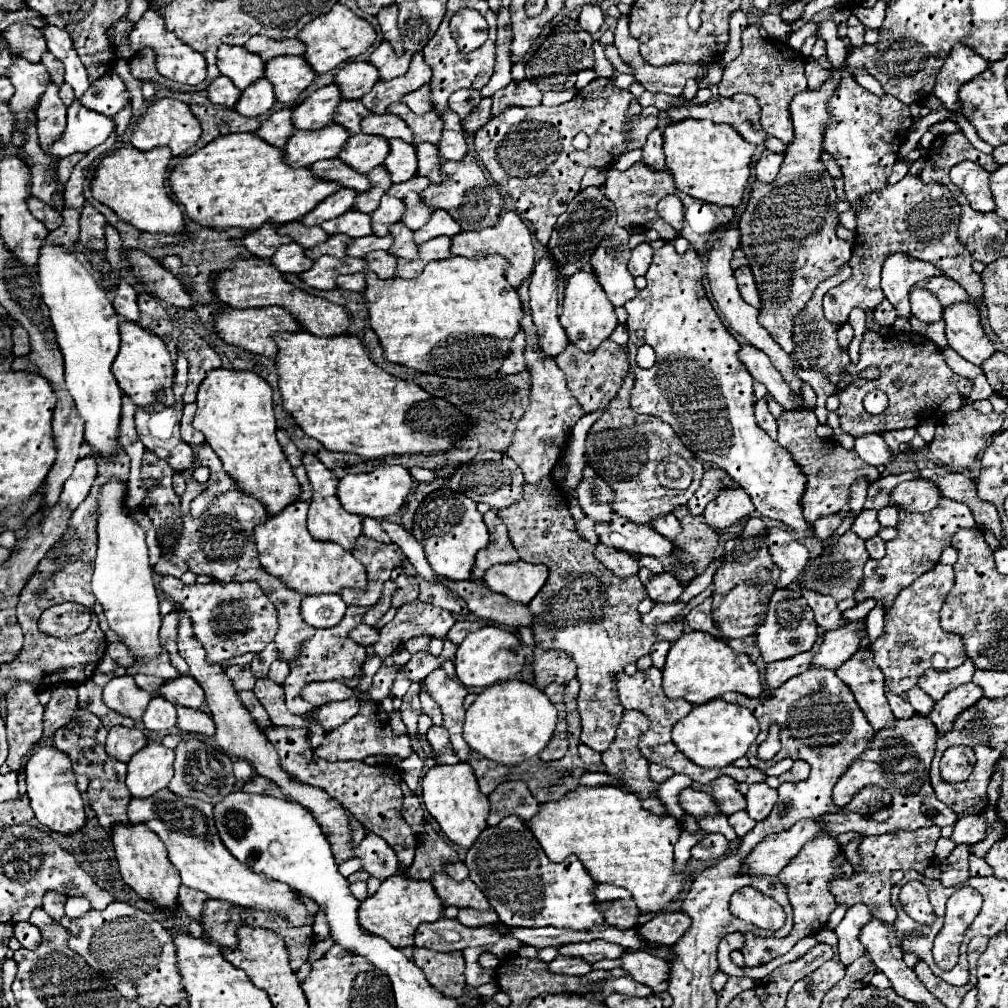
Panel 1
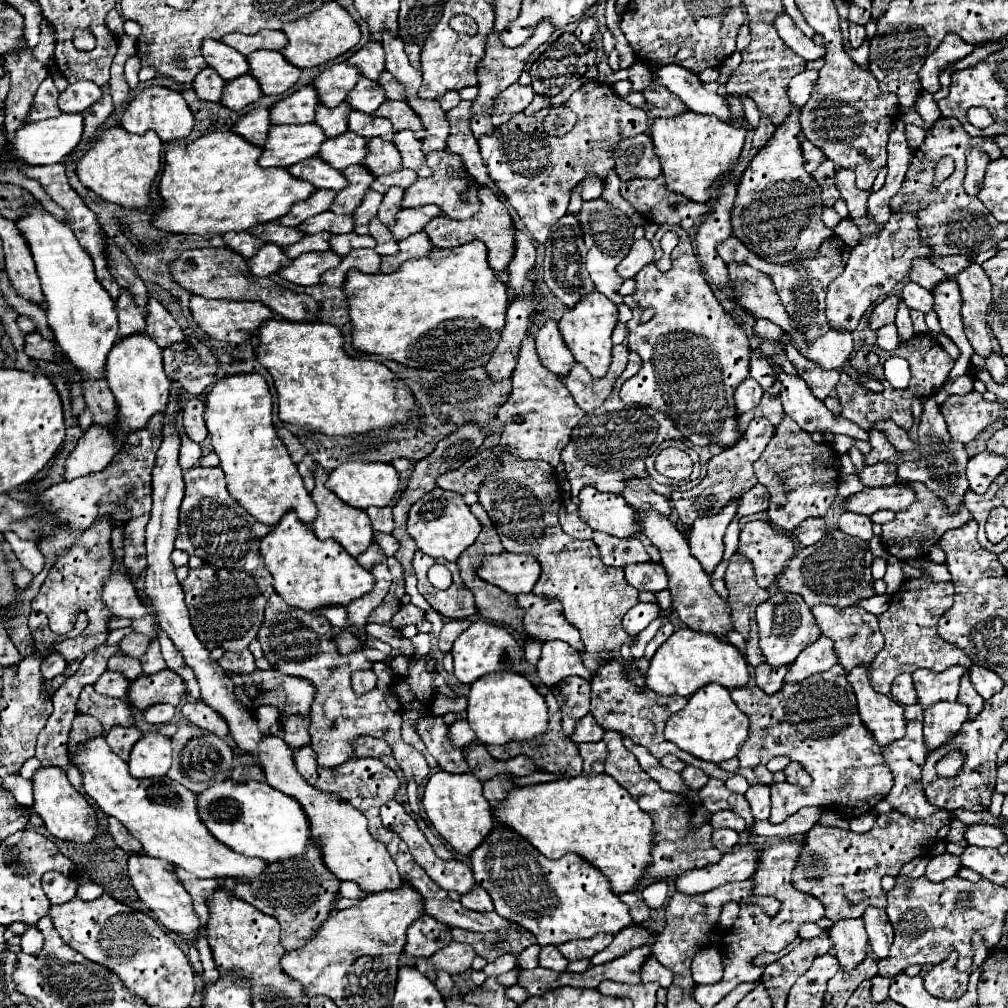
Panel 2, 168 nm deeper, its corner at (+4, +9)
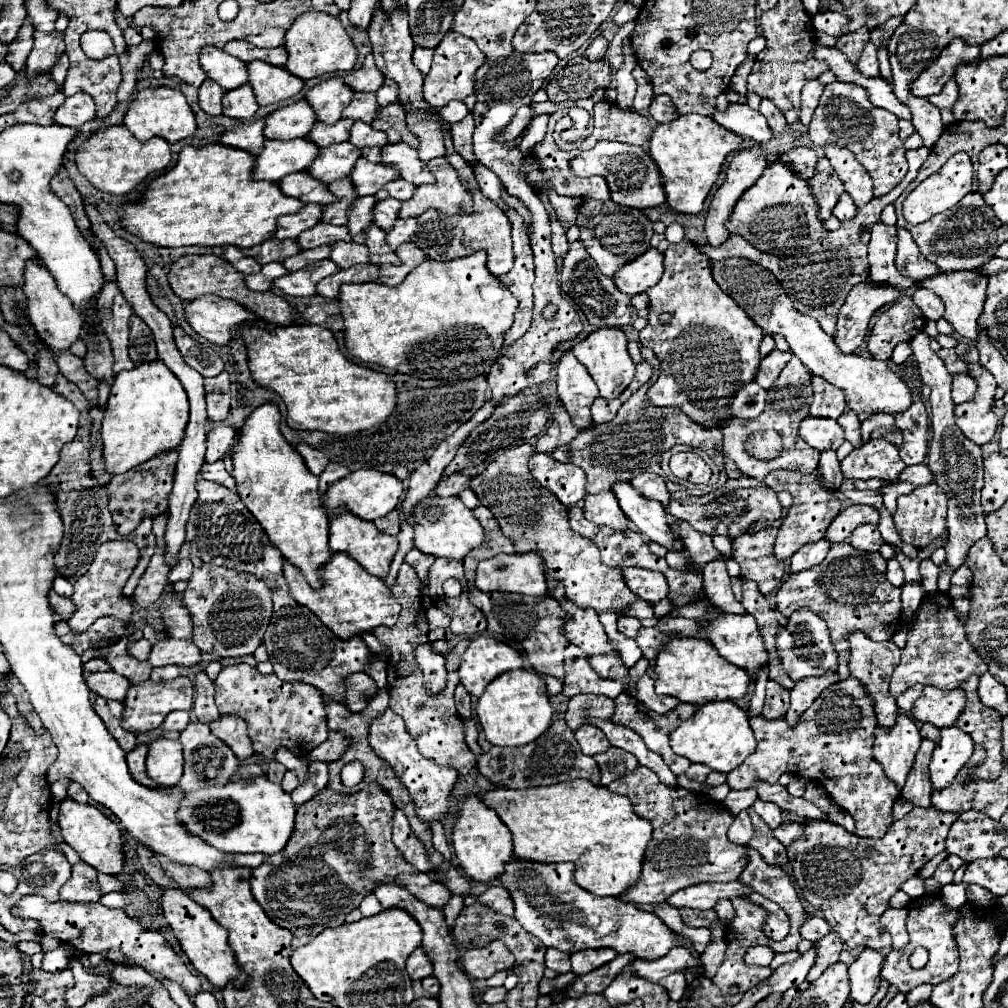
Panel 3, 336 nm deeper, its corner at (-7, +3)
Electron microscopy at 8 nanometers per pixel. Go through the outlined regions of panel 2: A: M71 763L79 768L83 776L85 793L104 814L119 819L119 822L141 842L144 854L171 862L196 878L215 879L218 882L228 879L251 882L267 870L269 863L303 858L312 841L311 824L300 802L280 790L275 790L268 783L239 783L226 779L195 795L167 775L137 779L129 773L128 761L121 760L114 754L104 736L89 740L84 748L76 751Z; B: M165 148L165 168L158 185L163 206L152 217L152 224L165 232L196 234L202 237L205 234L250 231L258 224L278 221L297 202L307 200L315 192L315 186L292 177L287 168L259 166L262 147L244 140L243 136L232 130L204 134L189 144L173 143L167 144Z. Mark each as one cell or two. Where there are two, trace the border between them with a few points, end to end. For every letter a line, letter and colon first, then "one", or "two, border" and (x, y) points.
A: two, border (197, 795), (196, 806), (198, 816), (217, 839), (238, 853), (259, 857), (268, 863)
B: one

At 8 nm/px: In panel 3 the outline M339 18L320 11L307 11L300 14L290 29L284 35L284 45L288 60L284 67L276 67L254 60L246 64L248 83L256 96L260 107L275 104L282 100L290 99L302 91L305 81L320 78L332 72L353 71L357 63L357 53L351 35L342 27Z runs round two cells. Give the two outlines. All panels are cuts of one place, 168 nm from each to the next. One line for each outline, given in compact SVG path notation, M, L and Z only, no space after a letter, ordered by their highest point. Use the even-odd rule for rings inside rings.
M307 11L300 14L284 35L283 47L286 47L288 60L283 68L302 81L311 81L311 79L318 81L325 74L331 76L332 72L353 71L357 63L356 48L350 39L351 35L347 34L338 19L320 11Z
M261 60L246 64L248 83L260 107L290 99L302 91L305 81L290 74L283 67L272 66Z

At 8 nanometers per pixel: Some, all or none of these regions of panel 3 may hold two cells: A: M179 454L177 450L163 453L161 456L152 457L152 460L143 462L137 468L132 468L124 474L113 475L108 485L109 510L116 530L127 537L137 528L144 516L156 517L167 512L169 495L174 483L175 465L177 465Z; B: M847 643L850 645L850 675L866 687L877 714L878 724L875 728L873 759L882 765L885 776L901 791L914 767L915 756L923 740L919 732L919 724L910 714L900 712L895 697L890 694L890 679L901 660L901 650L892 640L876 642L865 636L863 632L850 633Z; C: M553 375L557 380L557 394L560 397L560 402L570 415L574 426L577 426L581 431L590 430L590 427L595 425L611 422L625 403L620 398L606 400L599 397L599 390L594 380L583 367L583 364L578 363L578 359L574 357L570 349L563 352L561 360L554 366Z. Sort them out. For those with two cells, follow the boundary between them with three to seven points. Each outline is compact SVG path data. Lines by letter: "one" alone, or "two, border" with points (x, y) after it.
A: one
B: two, border (899, 711), (894, 723), (888, 728), (877, 726)
C: two, border (599, 397), (591, 405), (590, 409), (591, 420), (595, 424)

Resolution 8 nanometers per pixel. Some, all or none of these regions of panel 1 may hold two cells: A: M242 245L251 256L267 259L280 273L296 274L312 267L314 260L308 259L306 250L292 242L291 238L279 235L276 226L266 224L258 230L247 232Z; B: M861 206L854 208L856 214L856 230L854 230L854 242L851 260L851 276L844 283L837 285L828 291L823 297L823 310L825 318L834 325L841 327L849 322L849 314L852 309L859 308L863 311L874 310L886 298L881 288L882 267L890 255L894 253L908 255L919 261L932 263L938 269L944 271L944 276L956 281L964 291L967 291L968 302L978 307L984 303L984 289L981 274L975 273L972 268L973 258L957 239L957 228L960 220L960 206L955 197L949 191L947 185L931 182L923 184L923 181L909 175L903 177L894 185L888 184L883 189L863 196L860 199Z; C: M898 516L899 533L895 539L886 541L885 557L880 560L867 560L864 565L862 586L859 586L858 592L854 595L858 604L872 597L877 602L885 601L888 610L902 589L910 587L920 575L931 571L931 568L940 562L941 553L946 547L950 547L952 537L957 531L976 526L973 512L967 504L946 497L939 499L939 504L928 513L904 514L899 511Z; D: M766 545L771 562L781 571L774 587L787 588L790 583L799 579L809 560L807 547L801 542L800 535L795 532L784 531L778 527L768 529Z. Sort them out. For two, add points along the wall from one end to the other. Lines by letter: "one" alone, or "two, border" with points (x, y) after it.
A: two, border (291, 242), (282, 244), (267, 259)
B: one
C: one
D: one

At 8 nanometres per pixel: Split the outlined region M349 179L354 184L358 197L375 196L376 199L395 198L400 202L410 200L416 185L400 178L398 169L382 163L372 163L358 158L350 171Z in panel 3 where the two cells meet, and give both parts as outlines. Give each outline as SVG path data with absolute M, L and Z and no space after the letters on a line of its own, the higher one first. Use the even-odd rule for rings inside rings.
M363 157L358 158L349 174L358 197L375 196L379 188L398 178L398 169L382 163L368 162Z
M398 178L379 188L376 191L375 198L378 200L395 198L396 200L400 200L400 202L405 202L412 198L415 188L417 188L416 185L411 184L411 182L406 182L402 178Z

